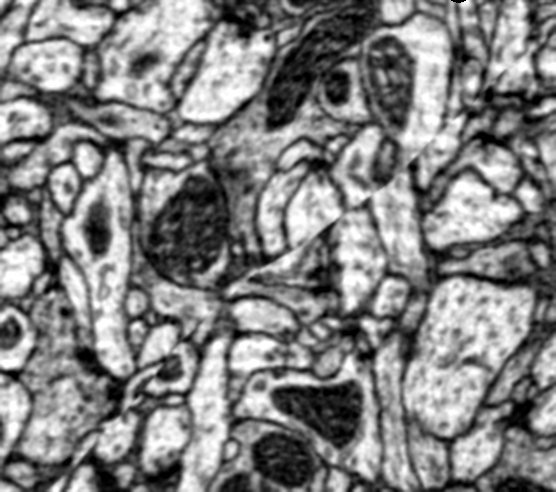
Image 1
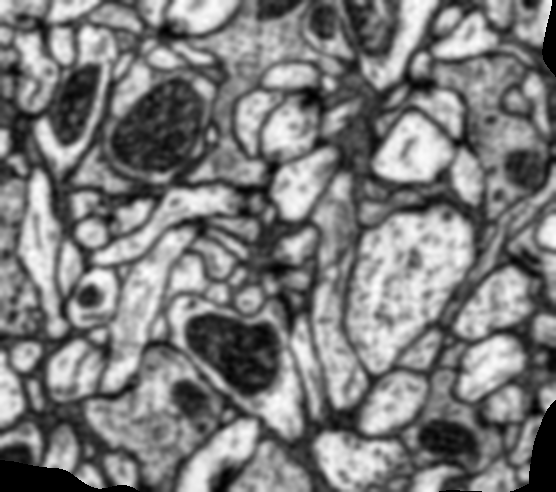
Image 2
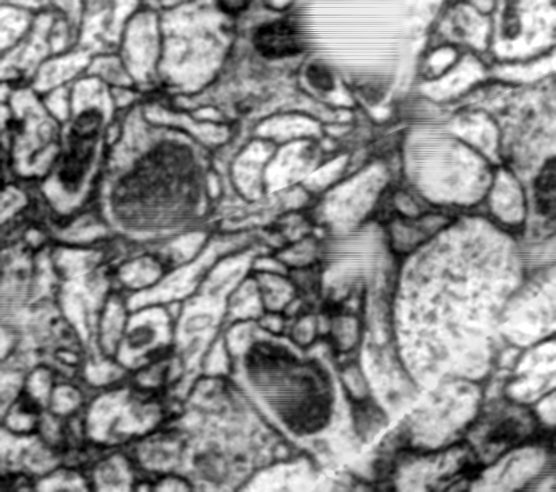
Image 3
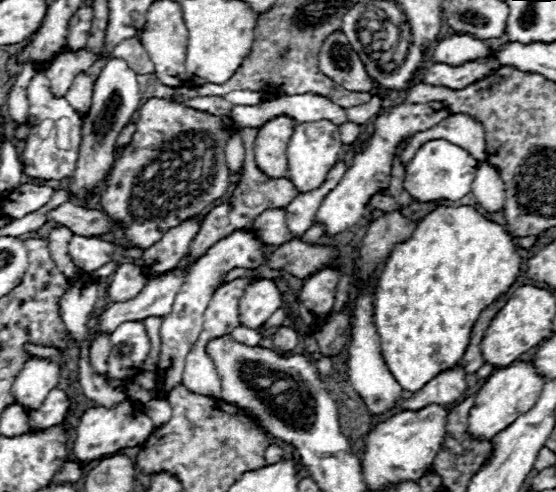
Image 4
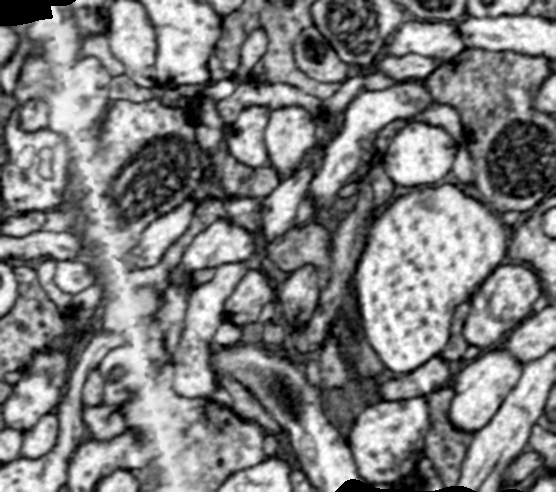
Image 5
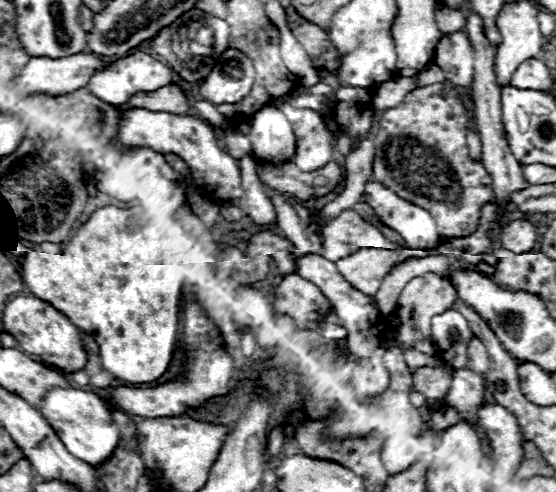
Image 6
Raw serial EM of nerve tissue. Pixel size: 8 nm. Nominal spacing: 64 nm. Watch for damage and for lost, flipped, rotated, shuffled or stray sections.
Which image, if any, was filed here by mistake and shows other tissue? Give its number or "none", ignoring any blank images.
none

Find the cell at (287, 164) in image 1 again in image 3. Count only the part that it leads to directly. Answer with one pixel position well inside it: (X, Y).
(281, 128)

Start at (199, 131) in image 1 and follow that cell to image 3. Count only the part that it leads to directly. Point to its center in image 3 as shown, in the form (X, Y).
(154, 183)

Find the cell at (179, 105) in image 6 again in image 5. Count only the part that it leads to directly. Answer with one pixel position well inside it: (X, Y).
(410, 66)

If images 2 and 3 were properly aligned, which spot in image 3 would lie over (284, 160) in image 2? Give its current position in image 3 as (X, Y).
(320, 188)

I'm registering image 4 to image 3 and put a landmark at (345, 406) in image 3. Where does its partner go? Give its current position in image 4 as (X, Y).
(331, 407)

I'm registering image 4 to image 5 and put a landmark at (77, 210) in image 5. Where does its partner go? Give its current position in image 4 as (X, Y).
(91, 186)

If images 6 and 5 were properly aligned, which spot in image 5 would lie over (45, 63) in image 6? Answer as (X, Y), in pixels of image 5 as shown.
(502, 16)

